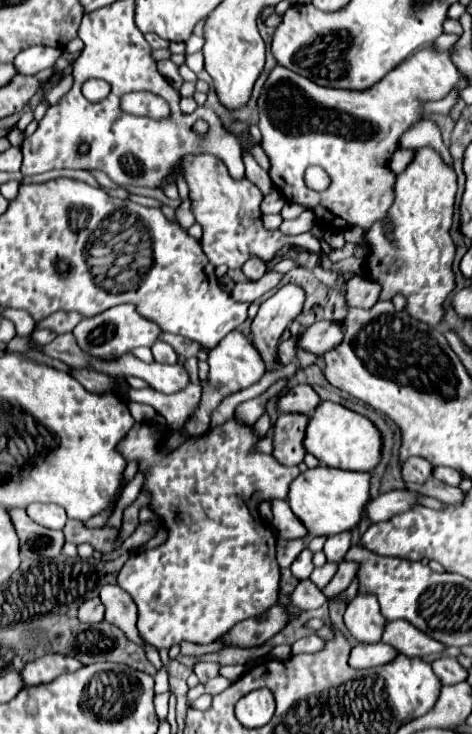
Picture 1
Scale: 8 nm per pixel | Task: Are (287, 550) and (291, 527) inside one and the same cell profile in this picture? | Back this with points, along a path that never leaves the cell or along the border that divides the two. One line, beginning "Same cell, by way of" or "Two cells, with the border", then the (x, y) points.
Two cells, with the border (277, 538), (282, 538), (285, 540), (307, 538)

